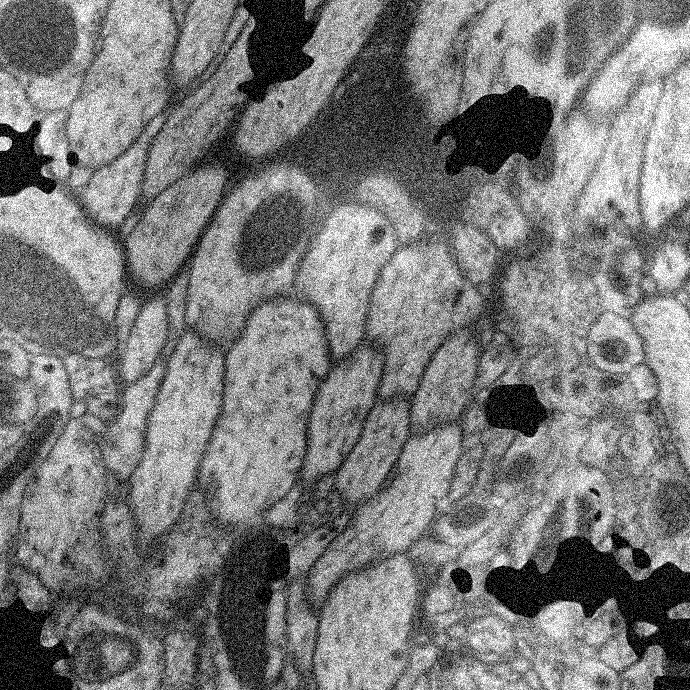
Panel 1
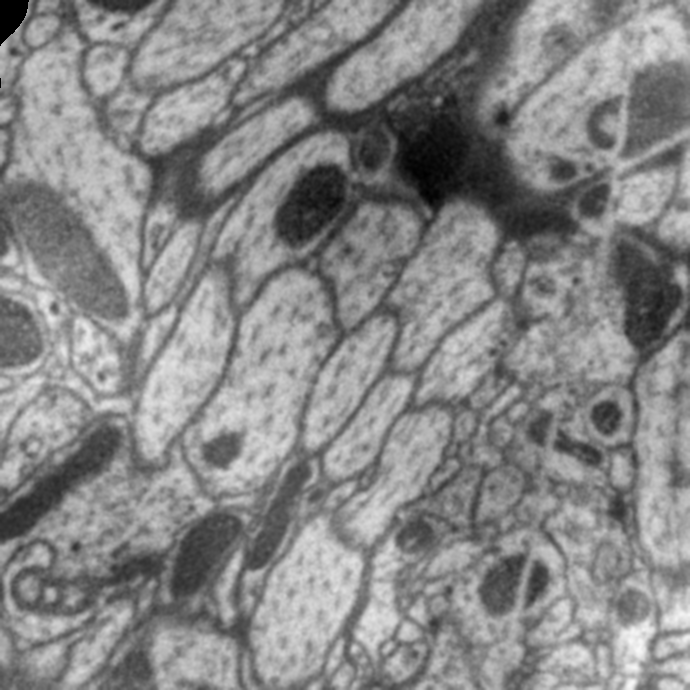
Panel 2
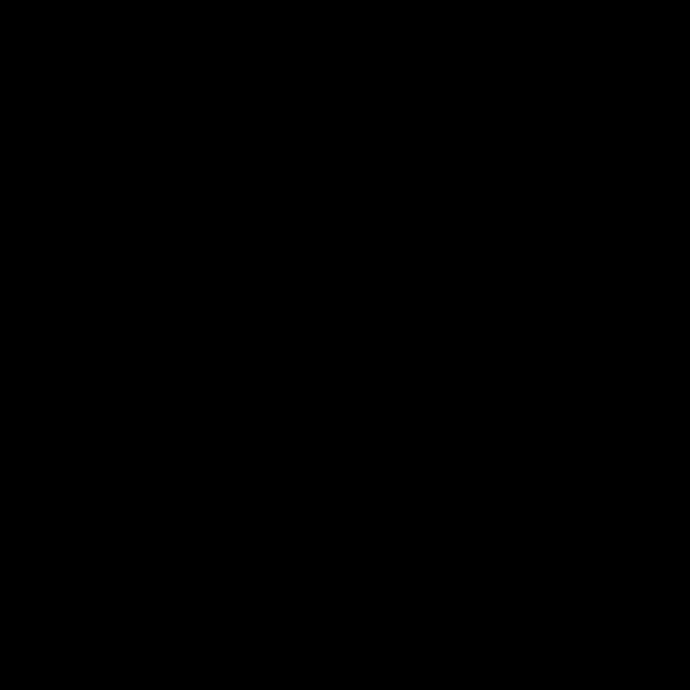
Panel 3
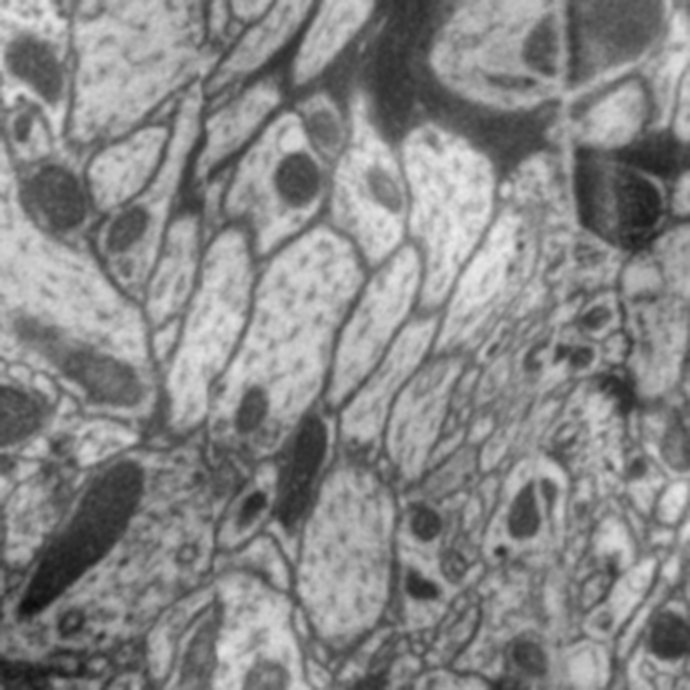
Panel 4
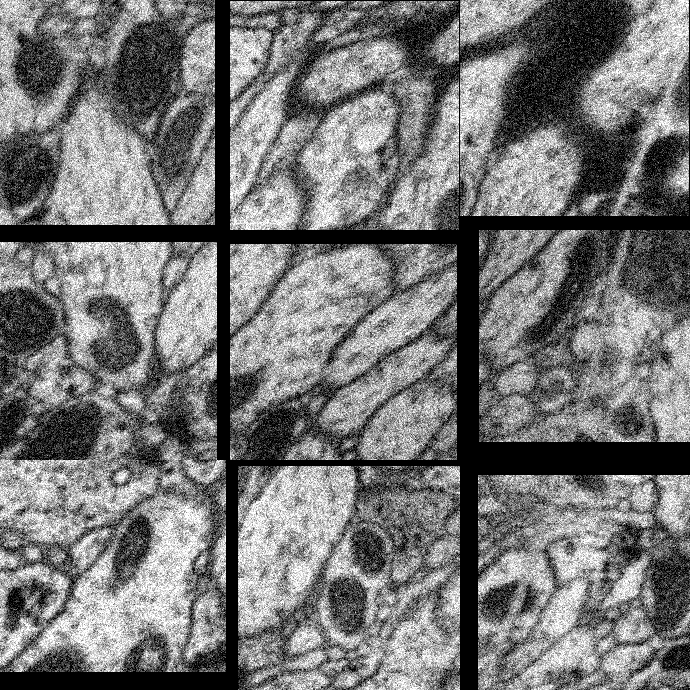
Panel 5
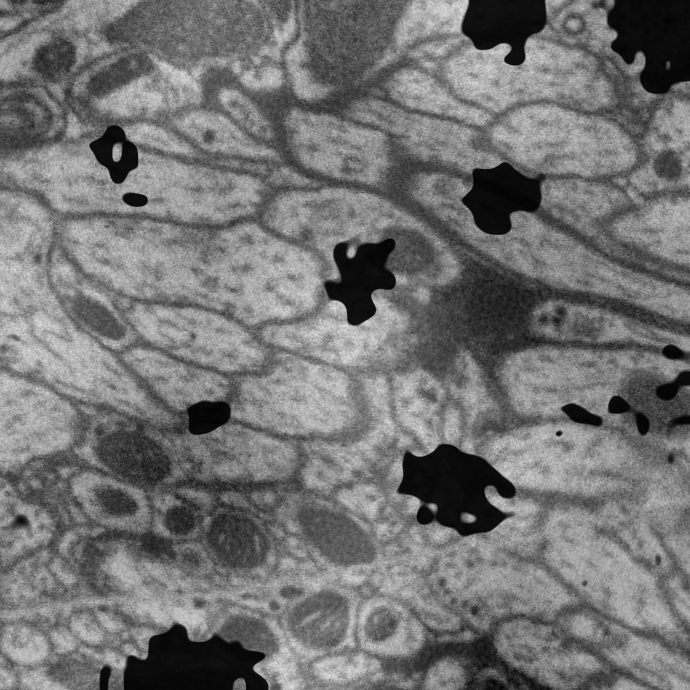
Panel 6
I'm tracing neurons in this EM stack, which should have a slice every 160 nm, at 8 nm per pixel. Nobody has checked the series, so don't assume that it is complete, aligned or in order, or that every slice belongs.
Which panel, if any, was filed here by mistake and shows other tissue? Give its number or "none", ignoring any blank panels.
none

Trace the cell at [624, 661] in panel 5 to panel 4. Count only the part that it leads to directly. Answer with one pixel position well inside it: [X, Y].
[673, 510]

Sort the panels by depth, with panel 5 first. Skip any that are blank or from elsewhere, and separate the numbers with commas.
5, 4, 2, 1, 6

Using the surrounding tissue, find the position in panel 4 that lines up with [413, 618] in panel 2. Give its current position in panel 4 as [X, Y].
[463, 595]

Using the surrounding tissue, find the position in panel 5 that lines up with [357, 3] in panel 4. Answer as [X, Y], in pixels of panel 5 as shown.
[499, 19]

